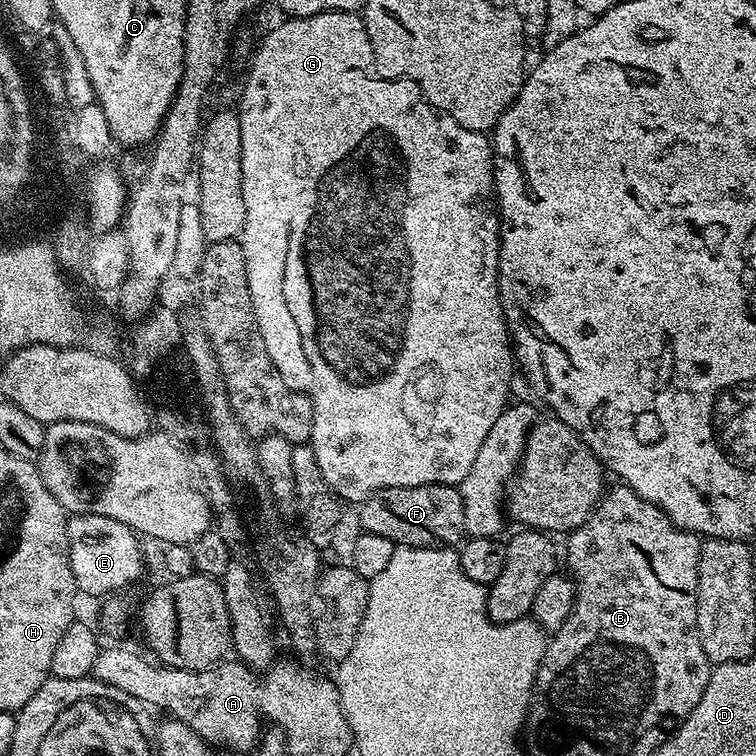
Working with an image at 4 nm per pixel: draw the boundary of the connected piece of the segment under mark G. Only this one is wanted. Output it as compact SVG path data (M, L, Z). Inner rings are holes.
M323 12L313 16L284 18L281 21L277 28L272 28L265 34L264 41L261 42L260 49L252 60L252 69L244 80L244 93L241 94L238 105L242 126L242 198L246 201L246 222L238 239L242 246L242 254L246 254L246 278L250 286L250 302L254 302L254 318L258 318L258 330L262 330L262 342L266 342L266 350L270 350L272 360L278 366L278 374L286 378L290 387L305 392L312 400L314 426L310 443L314 450L314 458L318 458L322 478L326 478L326 482L336 491L341 501L359 502L383 488L405 488L427 484L459 486L463 484L466 474L470 474L470 466L474 466L474 458L478 458L478 450L482 447L482 442L486 442L486 434L490 434L494 422L498 422L498 418L510 403L510 380L514 371L514 348L510 343L508 323L500 301L500 217L498 204L494 199L492 141L485 133L466 130L461 124L433 108L425 98L424 91L413 80L384 80L381 76L373 74L370 71L372 47L364 29L363 15L354 12Z

